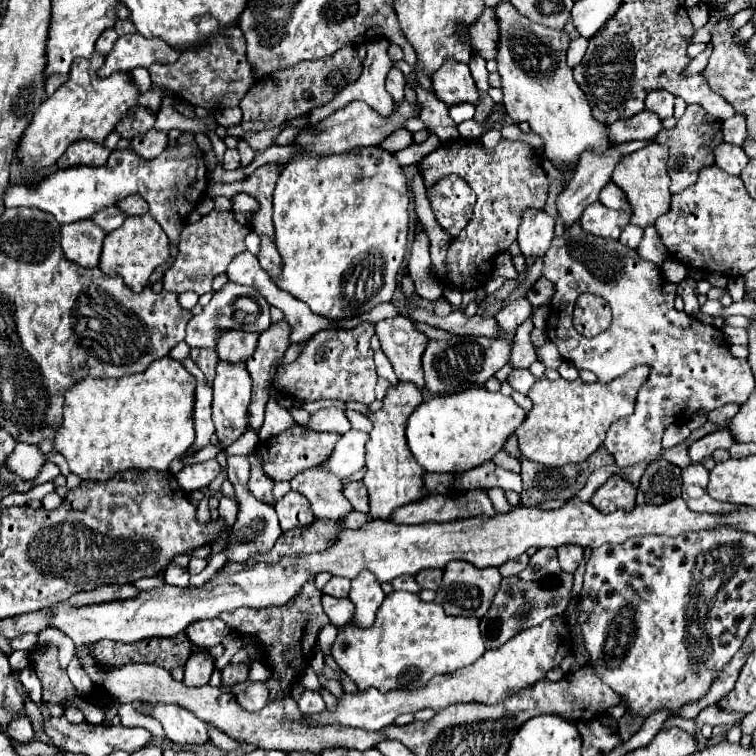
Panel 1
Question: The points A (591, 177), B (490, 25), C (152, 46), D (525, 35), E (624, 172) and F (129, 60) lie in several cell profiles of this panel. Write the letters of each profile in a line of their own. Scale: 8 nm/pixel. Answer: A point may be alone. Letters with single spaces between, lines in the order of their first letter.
A
B
C F
D
E

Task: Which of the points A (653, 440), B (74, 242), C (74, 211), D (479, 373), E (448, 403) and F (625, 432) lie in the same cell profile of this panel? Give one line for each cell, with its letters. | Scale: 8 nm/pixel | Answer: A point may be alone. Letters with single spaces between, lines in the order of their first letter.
A F
B
C
D
E

